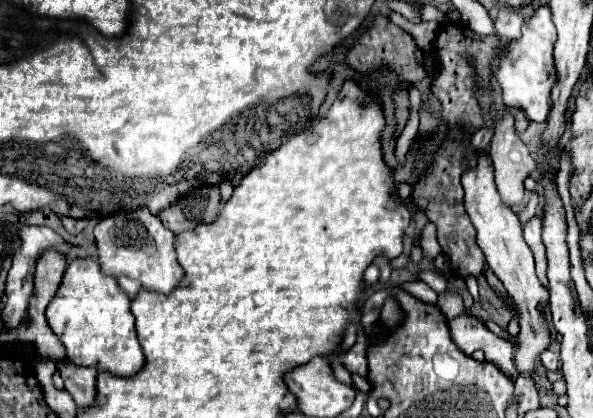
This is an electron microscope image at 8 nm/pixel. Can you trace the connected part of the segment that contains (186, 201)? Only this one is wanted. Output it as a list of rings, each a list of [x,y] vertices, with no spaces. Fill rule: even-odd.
[[[199,186],[195,192],[183,196],[175,204],[163,208],[159,212],[161,222],[173,232],[179,234],[183,230],[193,230],[201,222],[211,222],[219,214],[219,186]]]

